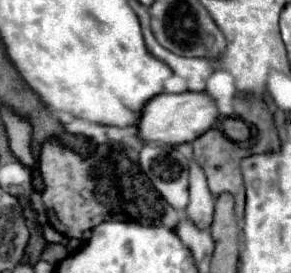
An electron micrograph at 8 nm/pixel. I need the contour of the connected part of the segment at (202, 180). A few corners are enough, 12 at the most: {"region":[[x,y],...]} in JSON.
{"region":[[196,160],[190,162],[190,204],[186,216],[208,228],[214,194]]}

